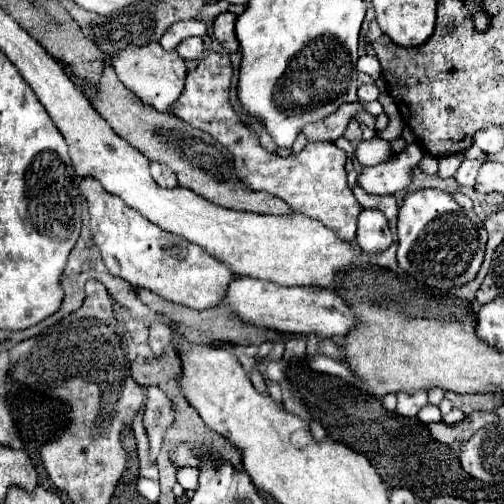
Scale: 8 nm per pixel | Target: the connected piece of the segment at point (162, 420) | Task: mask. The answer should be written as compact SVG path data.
M148 386L144 426L148 432L148 440L150 440L152 460L156 460L160 446L162 446L162 436L168 430L168 426L174 424L174 418L176 418L176 410L170 398L158 386Z

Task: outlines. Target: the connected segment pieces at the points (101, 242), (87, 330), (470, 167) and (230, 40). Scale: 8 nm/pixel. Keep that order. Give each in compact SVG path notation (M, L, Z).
M80 178L80 194L90 210L90 232L102 260L112 276L124 278L132 286L142 286L154 294L196 310L218 306L230 278L236 278L224 264L210 258L202 248L164 232L136 210L130 210L118 196L108 194L96 178Z
M98 280L86 282L86 298L82 306L70 312L58 324L50 326L46 332L18 342L10 350L10 364L16 386L32 388L38 382L44 382L50 396L60 398L72 406L68 430L62 432L58 440L46 444L42 450L44 468L48 470L48 476L56 488L64 488L70 498L112 498L126 466L126 452L120 446L120 432L126 424L132 424L134 416L144 404L144 394L130 376L124 326L114 318L112 300L106 288Z
M486 154L484 156L480 156L480 158L476 158L476 160L468 160L468 158L464 158L464 162L462 162L462 168L456 172L456 180L458 180L458 184L460 186L474 186L476 184L476 178L478 176L478 170L480 170L480 166L486 162Z
M222 12L222 14L216 16L216 20L212 24L214 38L220 42L220 46L226 52L238 52L238 42L236 42L236 36L234 36L234 22L236 22L236 14Z

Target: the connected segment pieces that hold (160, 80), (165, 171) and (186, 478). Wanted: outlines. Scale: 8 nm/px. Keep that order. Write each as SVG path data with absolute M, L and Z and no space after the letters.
M150 42L146 46L128 46L112 60L112 66L120 82L142 102L150 104L162 114L172 114L172 104L178 100L178 94L182 94L186 84L186 64L176 52L166 52L158 42Z
M152 162L150 164L150 170L152 170L152 178L158 186L162 188L176 188L178 182L176 182L176 176L170 168L166 168L164 164L158 164L158 162Z
M180 468L176 472L178 484L186 490L186 494L192 494L198 486L198 468Z

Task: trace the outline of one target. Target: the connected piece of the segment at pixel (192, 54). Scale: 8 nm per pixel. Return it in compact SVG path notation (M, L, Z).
M186 38L186 40L182 40L182 44L178 44L176 52L178 52L184 60L200 60L202 54L204 54L202 38Z

